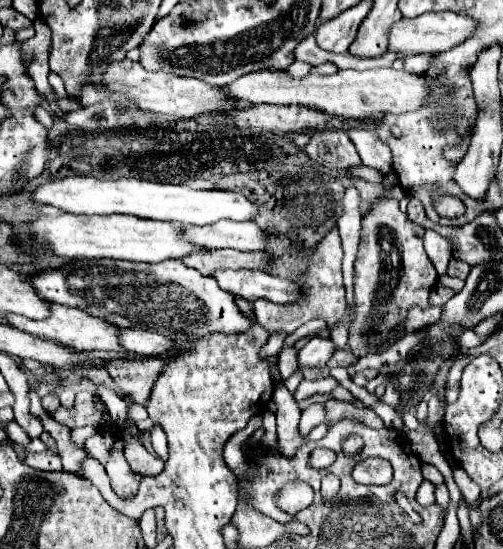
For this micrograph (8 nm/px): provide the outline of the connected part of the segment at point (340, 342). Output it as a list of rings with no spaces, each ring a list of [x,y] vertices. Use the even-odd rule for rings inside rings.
[[[350,315],[350,319],[344,325],[340,325],[340,327],[336,327],[336,329],[330,331],[330,337],[334,339],[336,349],[344,349],[346,347],[346,343],[348,343],[348,323],[350,321],[352,321],[352,315]]]

